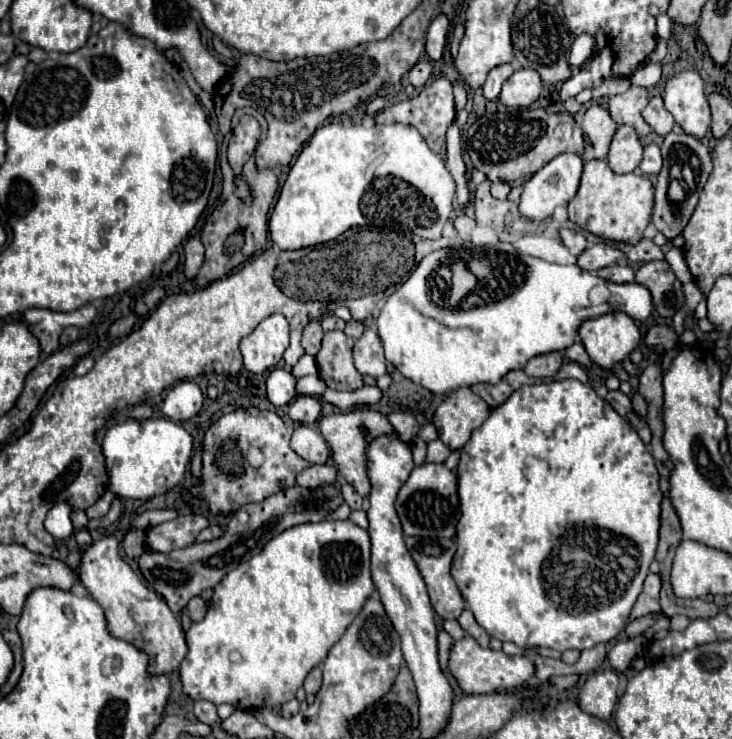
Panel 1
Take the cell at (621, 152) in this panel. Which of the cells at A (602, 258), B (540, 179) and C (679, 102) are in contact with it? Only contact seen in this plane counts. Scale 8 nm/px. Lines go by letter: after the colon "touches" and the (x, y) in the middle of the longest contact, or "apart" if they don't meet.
A: apart
B: apart
C: apart

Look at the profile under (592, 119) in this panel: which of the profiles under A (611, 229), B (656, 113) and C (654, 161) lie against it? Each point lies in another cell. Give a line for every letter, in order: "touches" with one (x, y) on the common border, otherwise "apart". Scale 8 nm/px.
A: touches (595, 159)
B: apart
C: apart

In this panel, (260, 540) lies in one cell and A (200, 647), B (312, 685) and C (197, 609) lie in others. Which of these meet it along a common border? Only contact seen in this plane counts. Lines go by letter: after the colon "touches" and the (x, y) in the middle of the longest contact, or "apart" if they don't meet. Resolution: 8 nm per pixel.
A: touches (265, 545)
B: apart
C: touches (189, 601)

